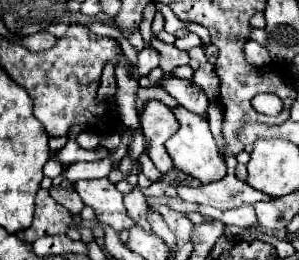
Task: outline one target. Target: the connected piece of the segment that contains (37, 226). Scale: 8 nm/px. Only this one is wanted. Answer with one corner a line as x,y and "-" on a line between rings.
39,189
37,197
35,197
33,223
31,223
31,227
27,227
23,231
23,241
33,243
35,239
39,239
43,235
61,235
61,233
67,233
69,227
77,227
75,217
65,207
61,207
49,195
49,191

